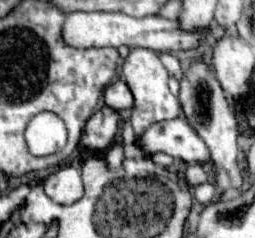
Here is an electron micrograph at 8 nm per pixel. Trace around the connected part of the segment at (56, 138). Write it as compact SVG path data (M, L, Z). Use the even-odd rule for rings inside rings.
M41 112L29 122L25 140L33 156L46 156L65 146L67 129L53 112Z

